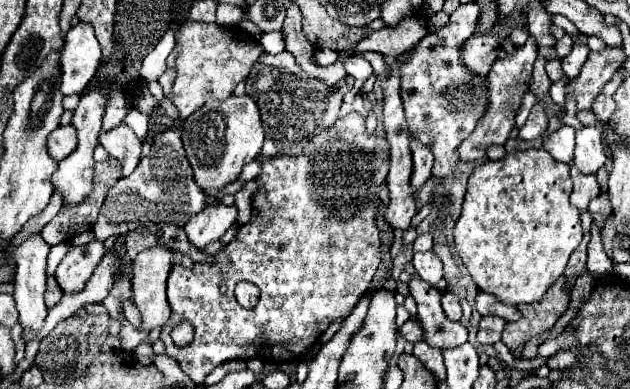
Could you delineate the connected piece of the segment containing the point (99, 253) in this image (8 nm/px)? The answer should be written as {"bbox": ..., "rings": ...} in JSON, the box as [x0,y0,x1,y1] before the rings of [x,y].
{"bbox":[56,239,106,293],"rings":[[[94,239],[88,245],[82,245],[82,247],[72,245],[56,269],[56,281],[58,281],[60,289],[68,291],[68,293],[82,291],[84,281],[90,279],[92,271],[96,269],[96,265],[104,257],[104,253],[106,253],[104,243],[98,239]]]}

